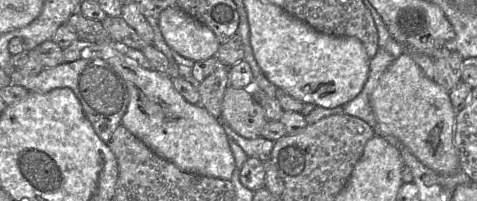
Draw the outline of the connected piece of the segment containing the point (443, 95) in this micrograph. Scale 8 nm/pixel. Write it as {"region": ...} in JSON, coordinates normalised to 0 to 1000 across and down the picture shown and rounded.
{"region":[[[855,259],[813,328],[776,478],[776,527],[790,602],[788,667],[824,677],[887,821],[943,876],[966,846],[952,726],[956,552],[941,458],[895,388]]]}

